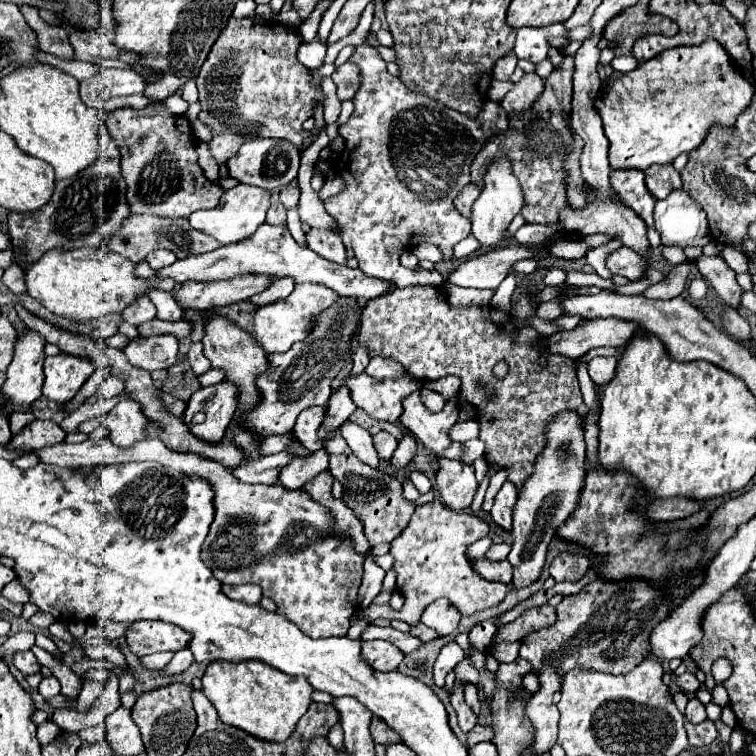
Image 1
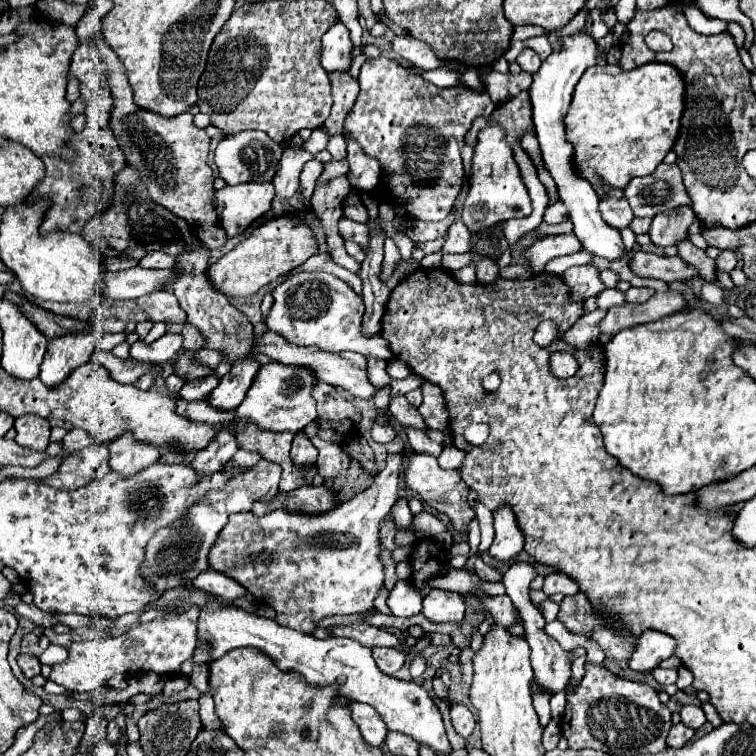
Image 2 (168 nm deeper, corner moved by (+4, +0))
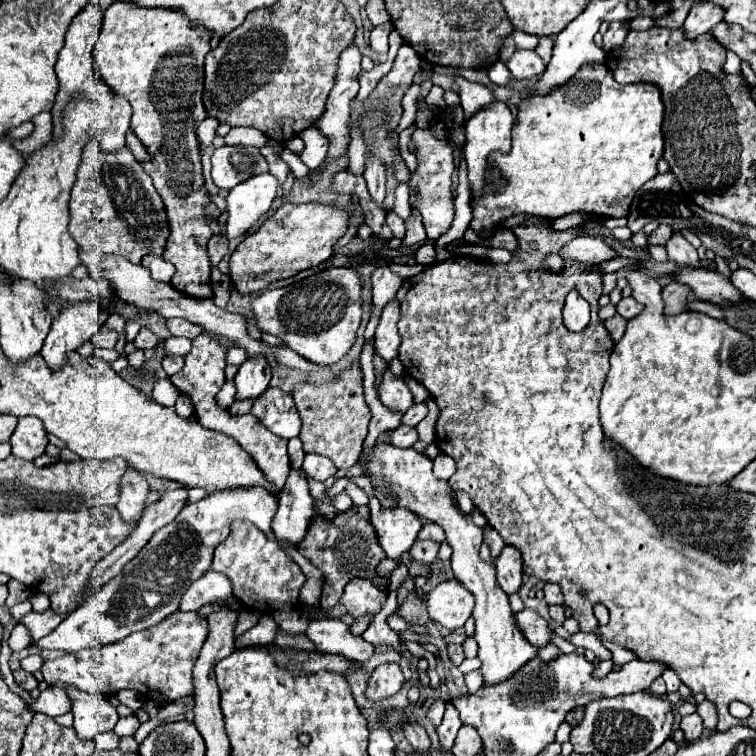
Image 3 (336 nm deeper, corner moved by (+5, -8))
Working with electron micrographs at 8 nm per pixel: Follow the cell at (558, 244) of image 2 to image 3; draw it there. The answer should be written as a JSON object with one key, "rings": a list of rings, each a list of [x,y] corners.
{"rings":[[[577,236],[571,242],[567,242],[561,250],[559,256],[563,260],[573,260],[573,262],[587,262],[587,264],[599,264],[603,260],[609,260],[617,256],[617,252],[607,246],[603,240],[593,238],[593,236]]]}

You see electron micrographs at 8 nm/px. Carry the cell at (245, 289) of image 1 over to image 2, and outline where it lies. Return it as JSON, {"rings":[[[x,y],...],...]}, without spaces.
{"rings":[[[286,212],[284,216],[272,218],[262,226],[258,226],[250,234],[250,238],[242,240],[234,250],[230,250],[216,264],[212,264],[208,276],[212,278],[214,286],[226,296],[250,296],[268,282],[272,282],[274,278],[284,276],[290,270],[302,266],[316,252],[318,252],[318,238],[304,222],[296,218],[296,212]]]}

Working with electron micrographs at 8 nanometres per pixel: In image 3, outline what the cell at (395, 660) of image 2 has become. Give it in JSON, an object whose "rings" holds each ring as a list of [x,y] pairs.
{"rings":[[[385,662],[385,664],[377,666],[375,672],[371,674],[369,688],[367,688],[367,698],[377,702],[377,700],[383,700],[387,696],[393,696],[403,686],[403,682],[405,682],[405,678],[403,678],[403,672],[401,672],[399,664]]]}

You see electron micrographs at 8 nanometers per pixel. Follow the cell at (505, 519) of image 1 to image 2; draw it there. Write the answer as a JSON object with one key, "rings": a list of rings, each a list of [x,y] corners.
{"rings":[[[504,506],[494,512],[494,528],[496,538],[488,550],[492,558],[496,558],[498,562],[508,562],[524,550],[524,534],[520,532],[510,508]]]}

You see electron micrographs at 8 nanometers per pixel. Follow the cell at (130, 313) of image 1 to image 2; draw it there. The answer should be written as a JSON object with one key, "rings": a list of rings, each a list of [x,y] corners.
{"rings":[[[170,290],[152,292],[138,298],[138,306],[150,316],[152,322],[186,322],[186,316]]]}

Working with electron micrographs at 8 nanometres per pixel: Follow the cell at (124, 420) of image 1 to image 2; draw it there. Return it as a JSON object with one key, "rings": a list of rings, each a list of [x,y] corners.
{"rings":[[[132,434],[120,436],[118,440],[108,444],[110,448],[110,470],[122,476],[134,476],[136,472],[156,464],[160,450],[150,444],[140,444],[132,438]]]}

